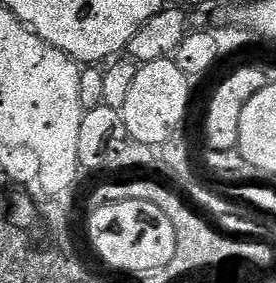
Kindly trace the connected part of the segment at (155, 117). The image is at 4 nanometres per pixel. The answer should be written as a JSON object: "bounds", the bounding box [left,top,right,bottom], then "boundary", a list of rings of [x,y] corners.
{"bounds":[120,57,191,148],"boundary":[[[172,57],[138,65],[127,104],[120,110],[128,137],[139,144],[160,148],[173,133],[182,129],[181,121],[189,110],[189,86],[191,80]]]}

